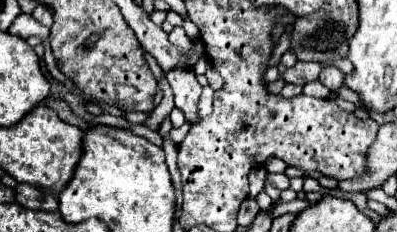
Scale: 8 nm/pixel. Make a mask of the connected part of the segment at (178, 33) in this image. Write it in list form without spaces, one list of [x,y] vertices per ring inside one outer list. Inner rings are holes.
[[[174,26],[174,30],[170,32],[170,42],[172,42],[174,46],[182,48],[184,56],[186,56],[186,54],[190,52],[190,48],[194,46],[194,44],[192,44],[192,40],[186,36],[186,32],[184,32],[184,28],[182,28],[182,26]]]

